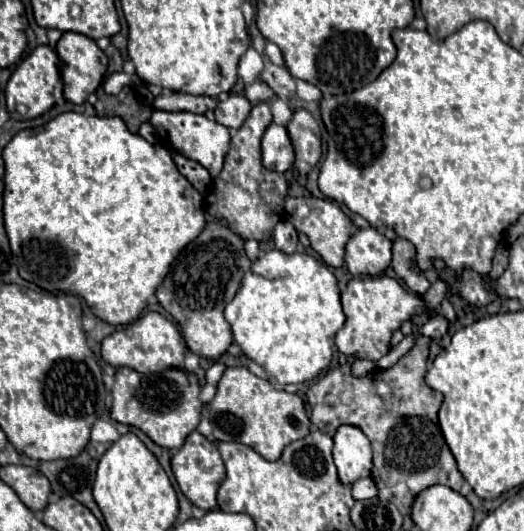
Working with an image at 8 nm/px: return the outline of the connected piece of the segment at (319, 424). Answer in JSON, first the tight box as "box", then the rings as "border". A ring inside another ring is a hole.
{"box":[307,337,463,515],"border":[[[419,337],[415,347],[393,367],[375,369],[365,377],[355,377],[351,373],[351,363],[345,363],[339,367],[343,375],[341,385],[331,375],[323,377],[323,381],[317,379],[307,389],[311,425],[315,429],[333,437],[337,427],[349,423],[353,427],[361,427],[361,431],[369,437],[373,447],[371,479],[377,485],[377,495],[391,501],[401,511],[401,515],[409,515],[415,495],[431,485],[447,485],[453,491],[459,491],[463,485],[463,475],[457,471],[455,459],[437,423],[437,411],[441,407],[443,395],[433,391],[423,379],[427,371],[429,345],[429,337]],[[349,377],[353,379],[353,393],[347,389]]]}

